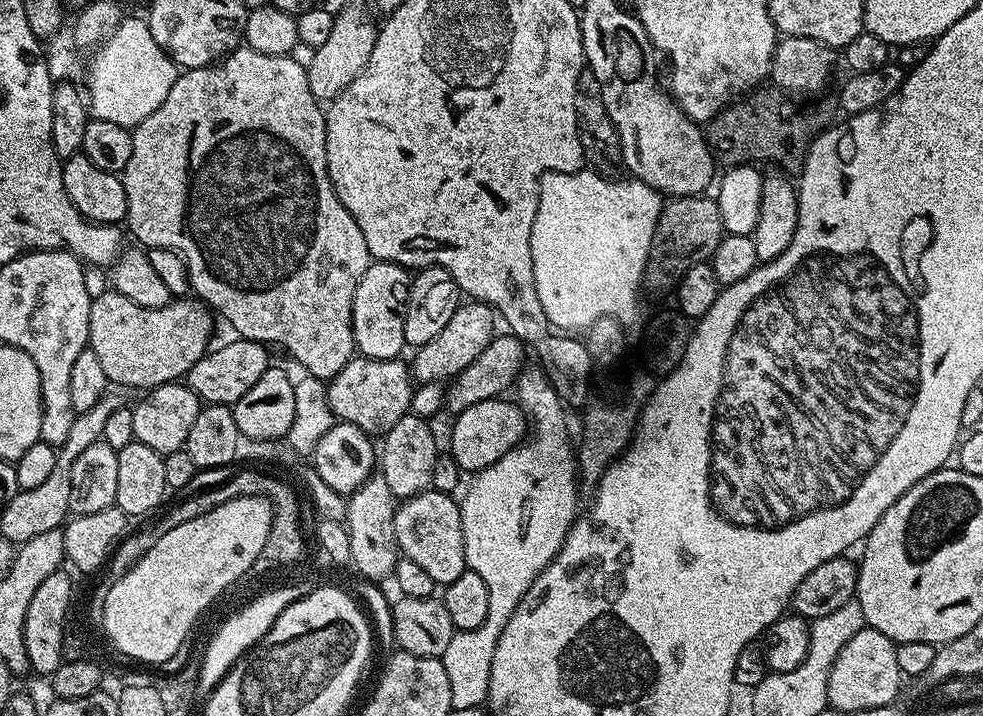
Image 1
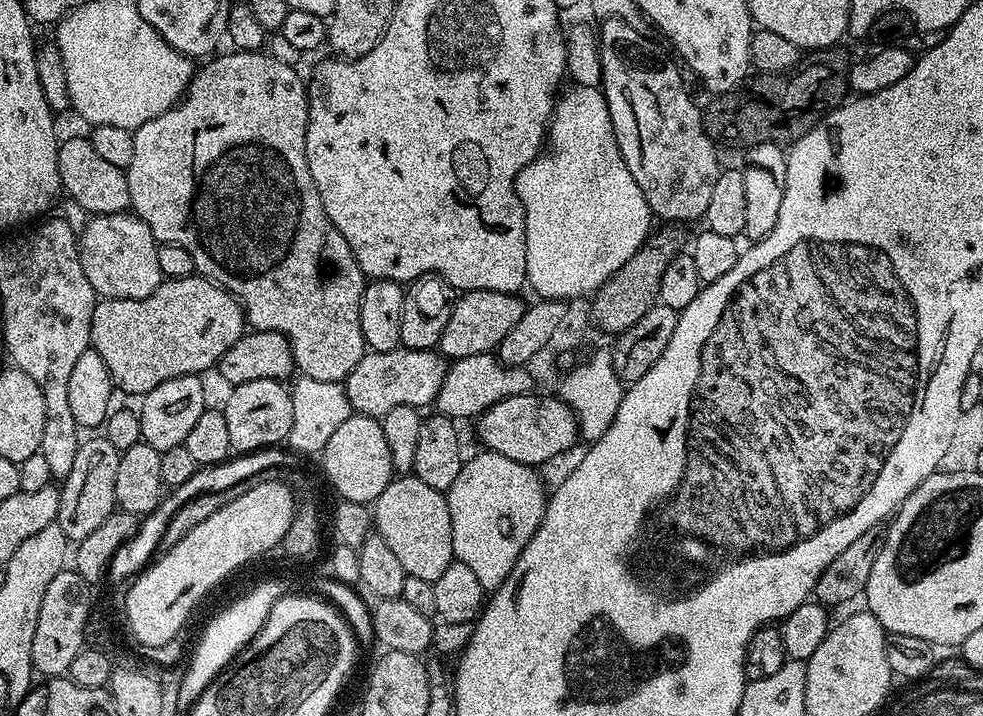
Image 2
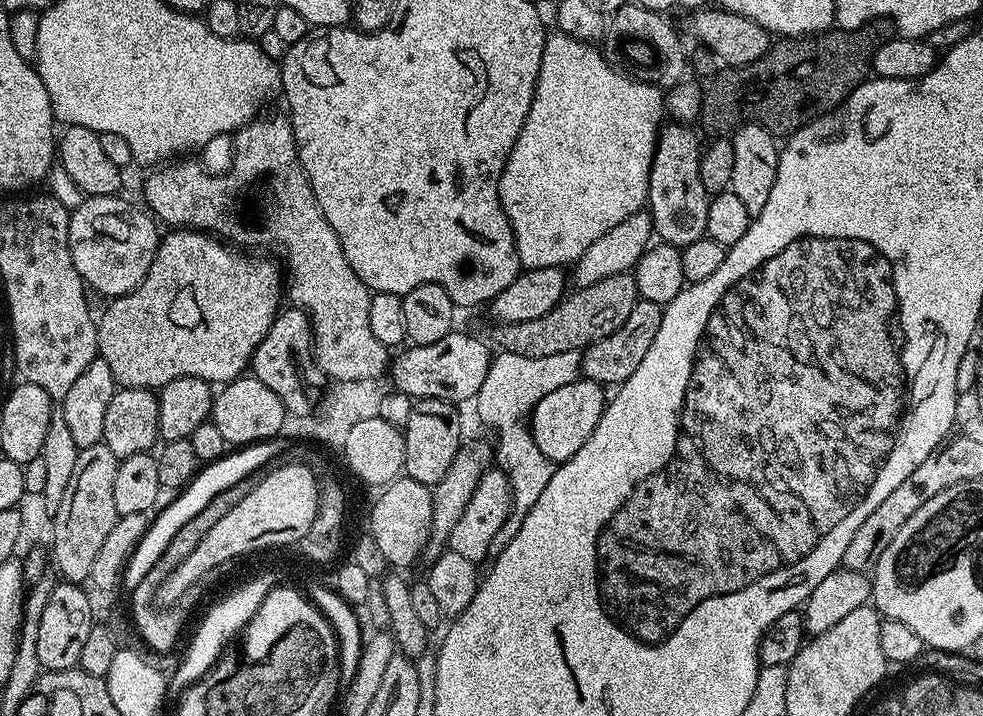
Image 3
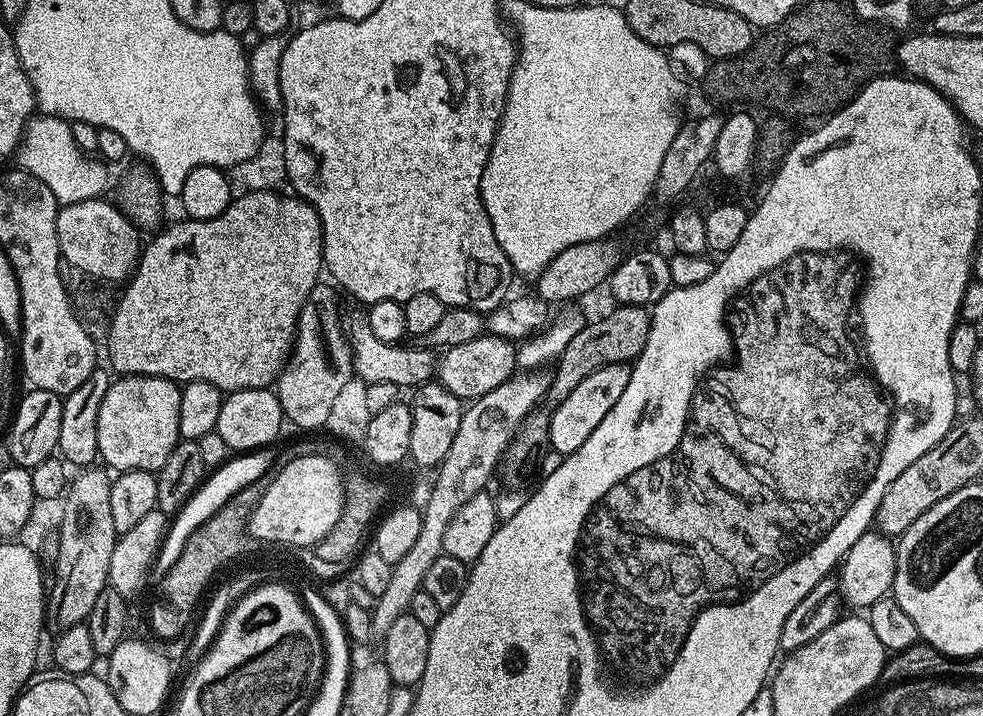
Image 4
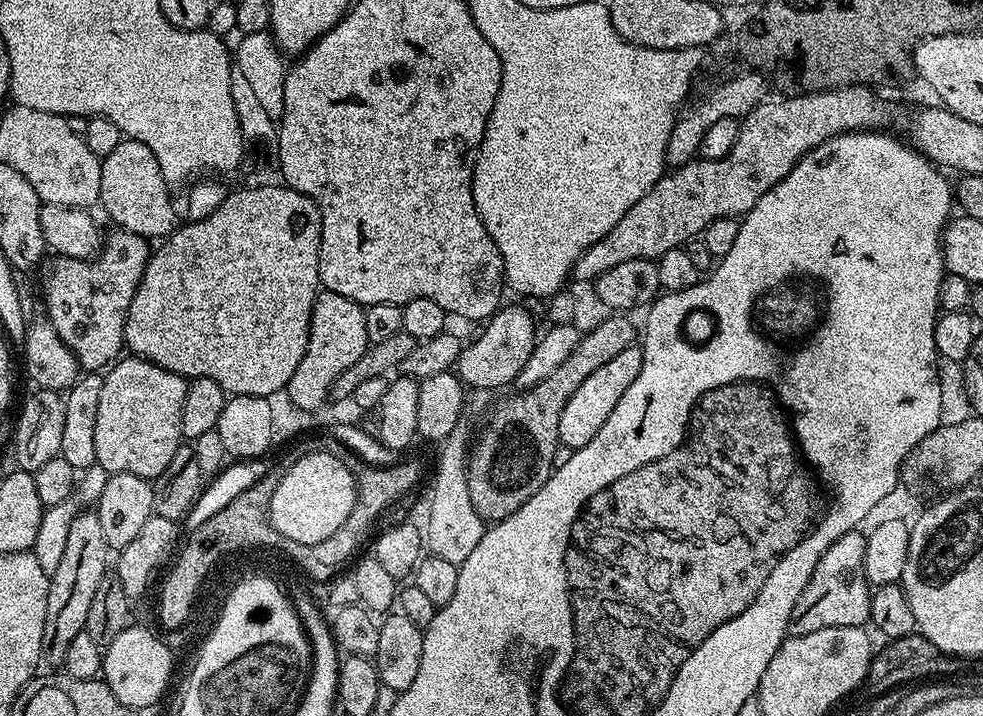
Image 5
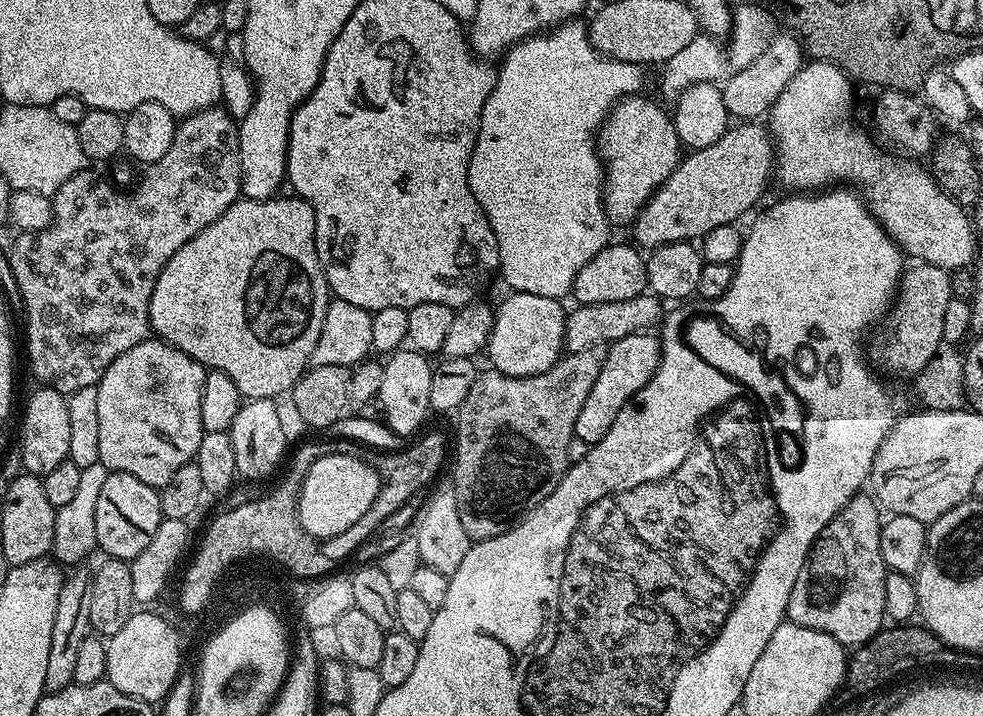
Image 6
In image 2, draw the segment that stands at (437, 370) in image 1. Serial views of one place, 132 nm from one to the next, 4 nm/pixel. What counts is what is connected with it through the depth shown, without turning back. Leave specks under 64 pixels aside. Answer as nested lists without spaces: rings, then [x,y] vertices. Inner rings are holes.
[[[474,290],[463,293],[453,303],[450,322],[446,322],[446,330],[442,330],[442,338],[438,345],[440,355],[453,361],[477,356],[483,352],[495,353],[499,349],[502,338],[510,334],[510,330],[518,326],[518,318],[522,318],[526,304],[525,301],[520,301],[520,298],[514,292],[494,290]]]

